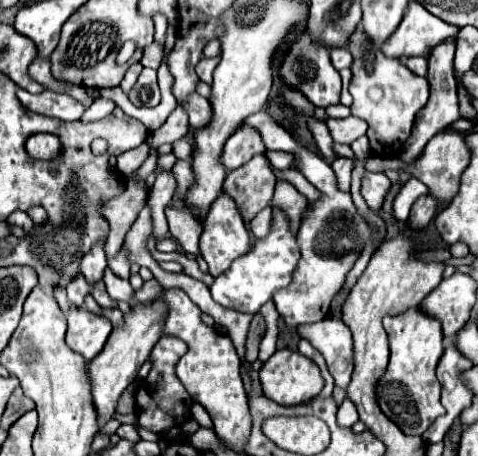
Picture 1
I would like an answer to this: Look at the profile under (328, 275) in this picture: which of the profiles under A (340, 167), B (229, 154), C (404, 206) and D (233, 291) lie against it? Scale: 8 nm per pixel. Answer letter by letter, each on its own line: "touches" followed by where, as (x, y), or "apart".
A: touches (336, 181)
B: touches (259, 133)
C: apart
D: touches (294, 268)

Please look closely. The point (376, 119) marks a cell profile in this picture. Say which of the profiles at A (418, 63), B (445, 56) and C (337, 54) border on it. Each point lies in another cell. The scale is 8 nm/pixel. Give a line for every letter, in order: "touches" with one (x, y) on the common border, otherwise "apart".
A: touches (413, 71)
B: touches (417, 114)
C: touches (352, 56)

